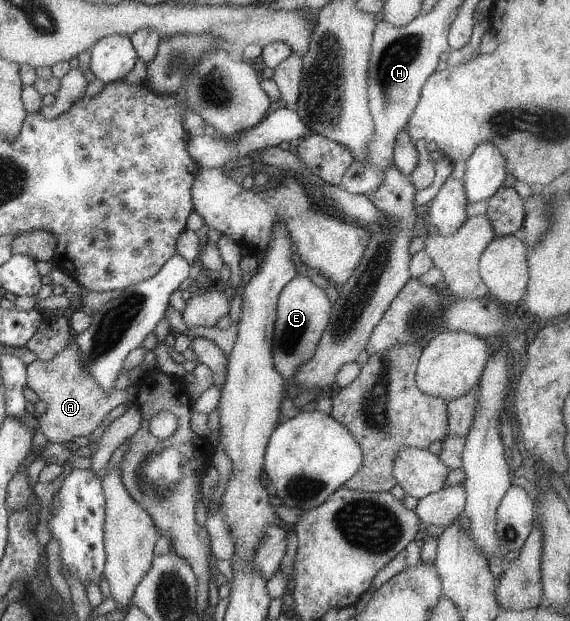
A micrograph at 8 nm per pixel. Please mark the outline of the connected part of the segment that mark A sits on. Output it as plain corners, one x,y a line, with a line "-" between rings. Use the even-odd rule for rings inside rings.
73,338
51,359
35,360
26,365
25,377
25,385
37,395
39,403
45,404
45,413
36,417
35,429
45,437
47,444
63,445
73,441
75,437
89,437
113,408
119,404
134,402
137,395
137,383
125,390
103,391
97,381
87,375
87,371
83,373
77,343

